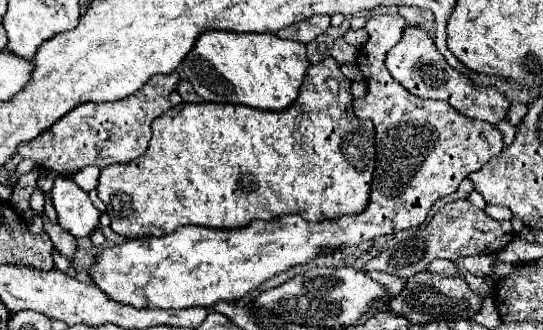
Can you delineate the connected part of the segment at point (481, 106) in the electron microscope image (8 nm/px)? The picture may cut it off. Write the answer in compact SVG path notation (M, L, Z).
M407 26L403 30L403 38L387 52L385 64L387 64L387 70L391 72L391 76L397 82L401 82L411 94L421 96L421 98L445 100L469 118L499 124L499 120L503 120L509 112L511 104L503 92L499 92L495 86L475 88L471 78L467 78L463 72L459 72L447 64L443 54L435 48L433 36L419 26Z

